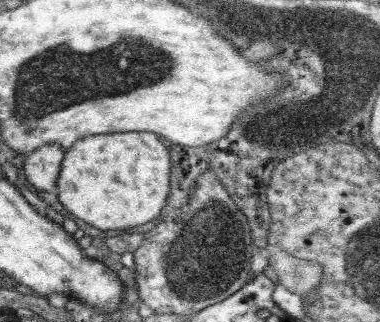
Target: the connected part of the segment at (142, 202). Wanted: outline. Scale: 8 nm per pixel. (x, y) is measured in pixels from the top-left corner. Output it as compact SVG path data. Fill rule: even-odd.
M118 132L93 135L76 140L69 149L54 143L42 145L25 157L23 169L25 177L34 188L44 192L52 193L55 191L65 210L72 212L76 218L80 218L80 220L84 220L90 226L94 226L94 228L99 228L100 230L122 230L122 228L128 228L128 226L140 226L140 224L146 224L150 220L156 220L158 214L164 212L164 206L166 206L170 192L170 180L168 180L168 176L170 176L170 154L164 148L164 144L167 143L152 132Z

